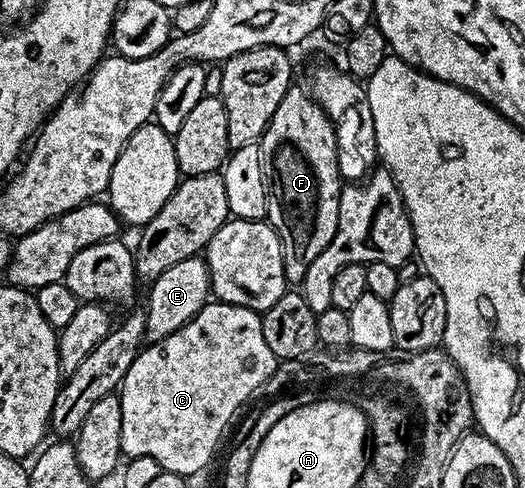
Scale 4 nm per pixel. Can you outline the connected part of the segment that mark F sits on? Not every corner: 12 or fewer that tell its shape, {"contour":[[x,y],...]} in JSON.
{"contour":[[292,86],[258,141],[266,219],[304,281],[338,230],[327,114]]}

